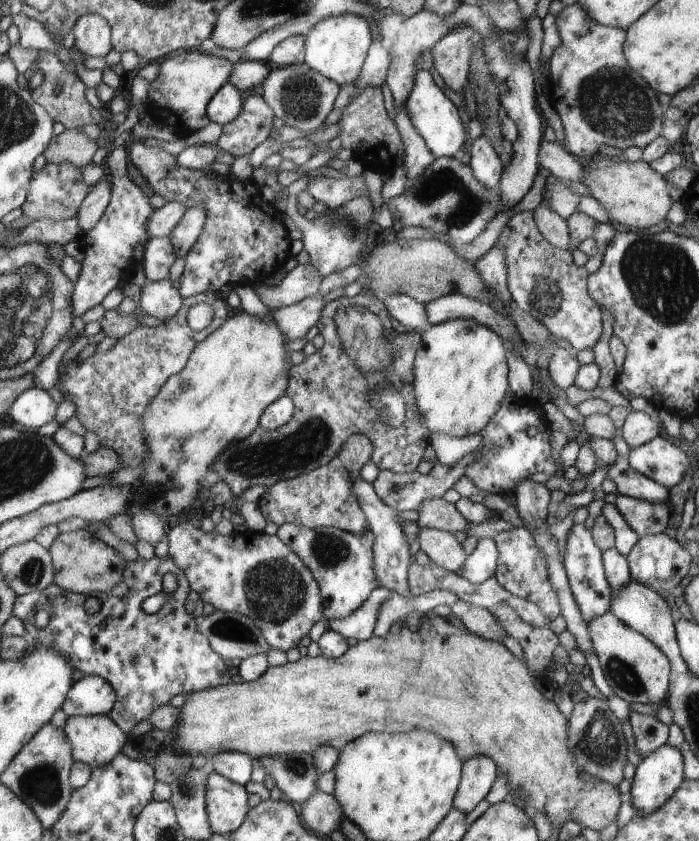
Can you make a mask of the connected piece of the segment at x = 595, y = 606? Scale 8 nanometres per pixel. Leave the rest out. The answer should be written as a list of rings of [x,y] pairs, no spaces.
[[[584,523],[574,524],[570,529],[568,540],[566,540],[566,556],[564,556],[563,564],[574,599],[578,603],[587,624],[596,616],[604,615],[609,611],[612,589],[608,585],[606,570],[603,568],[603,551],[598,547],[592,529],[586,528]]]

